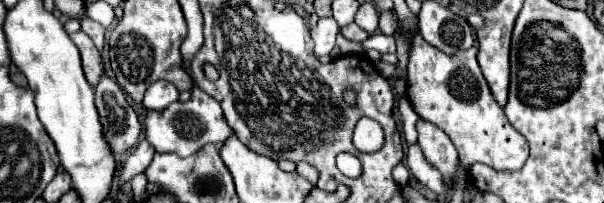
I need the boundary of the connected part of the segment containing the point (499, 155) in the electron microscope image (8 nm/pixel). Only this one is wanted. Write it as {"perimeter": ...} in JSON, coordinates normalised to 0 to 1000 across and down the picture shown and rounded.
{"perimeter":[[[687,158],[674,315],[674,483],[700,591],[727,621],[747,680],[767,837],[776,837],[786,798],[800,798],[826,847],[853,847],[869,808],[876,719],[823,522],[790,315],[790,227],[737,276],[727,236],[704,217],[697,167]]]}

